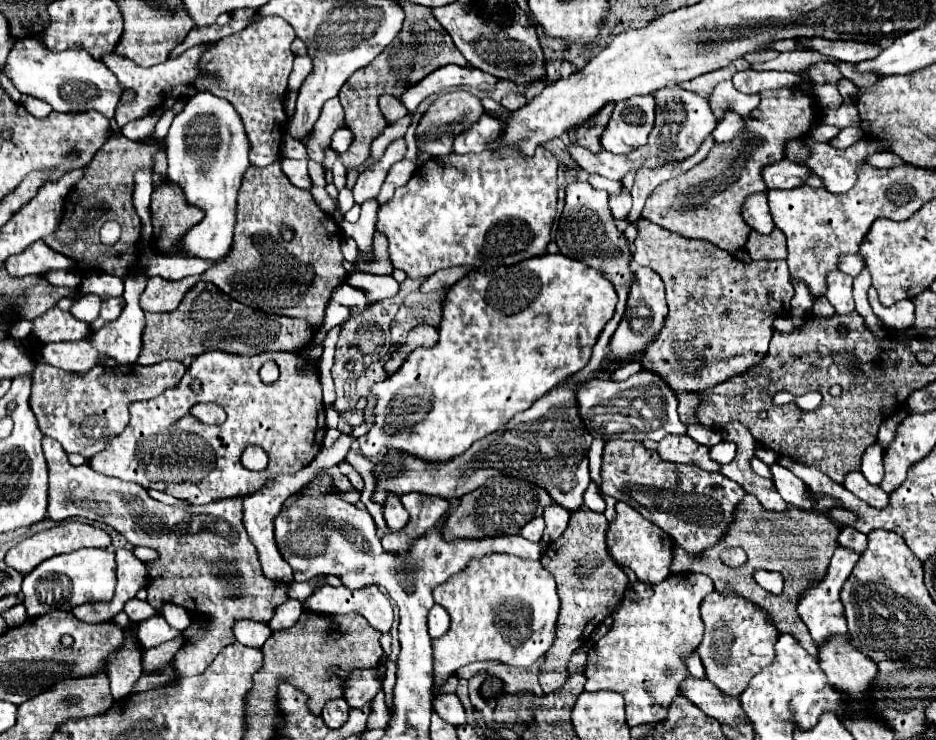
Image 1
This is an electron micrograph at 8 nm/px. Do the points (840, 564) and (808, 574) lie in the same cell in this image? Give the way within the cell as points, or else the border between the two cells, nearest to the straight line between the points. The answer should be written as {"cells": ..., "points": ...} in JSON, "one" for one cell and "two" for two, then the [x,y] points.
{"cells":"two","points":[[799,613],[800,597],[803,597],[804,593],[812,585],[820,584],[820,581],[823,581],[823,578],[827,575],[834,551],[840,545]]}

